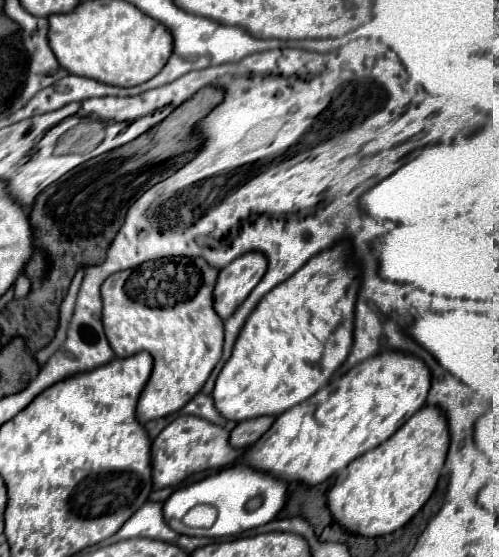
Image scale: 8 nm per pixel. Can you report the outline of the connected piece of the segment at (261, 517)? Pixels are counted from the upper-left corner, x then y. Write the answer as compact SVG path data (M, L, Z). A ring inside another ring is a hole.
M233 465L219 473L213 473L193 485L187 485L175 491L163 505L163 515L169 527L173 527L181 535L195 535L195 537L231 537L239 535L247 529L259 527L269 523L285 505L287 483L281 479L273 479L273 475L265 475L265 471L257 471L245 465ZM195 505L213 505L217 509L217 521L211 529L191 529L181 523L181 517Z

